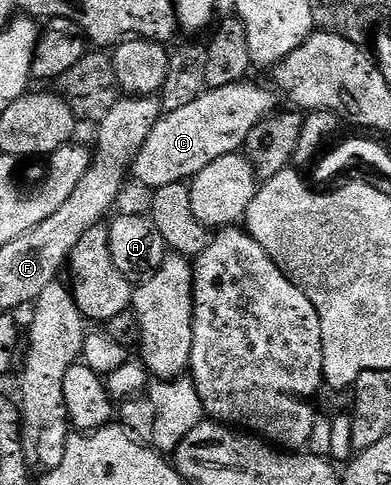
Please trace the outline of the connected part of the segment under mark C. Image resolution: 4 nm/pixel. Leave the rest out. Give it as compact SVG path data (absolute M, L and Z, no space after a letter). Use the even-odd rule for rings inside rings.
M244 79L229 87L207 89L193 103L185 103L172 113L164 112L135 157L133 177L154 191L169 183L193 179L213 159L240 152L255 124L277 109L276 94L270 88L249 82Z

